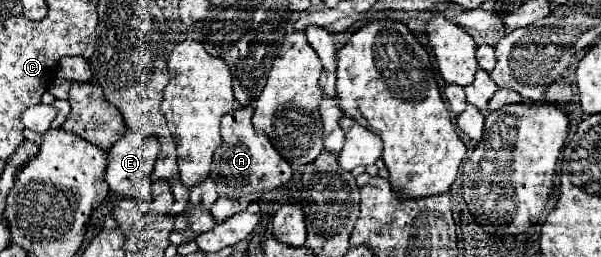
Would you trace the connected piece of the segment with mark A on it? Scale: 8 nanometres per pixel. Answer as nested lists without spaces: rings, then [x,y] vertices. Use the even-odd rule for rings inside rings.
[[[250,105],[238,107],[238,109],[234,109],[234,111],[230,111],[222,117],[222,149],[216,151],[216,155],[212,159],[212,167],[210,167],[210,175],[216,179],[218,195],[226,195],[226,197],[232,197],[232,199],[242,199],[242,197],[248,197],[252,191],[266,191],[266,189],[284,185],[292,177],[290,163],[282,155],[278,155],[278,151],[272,147],[270,139],[268,139],[268,135],[262,135],[254,129],[250,117],[252,117],[252,107]]]

